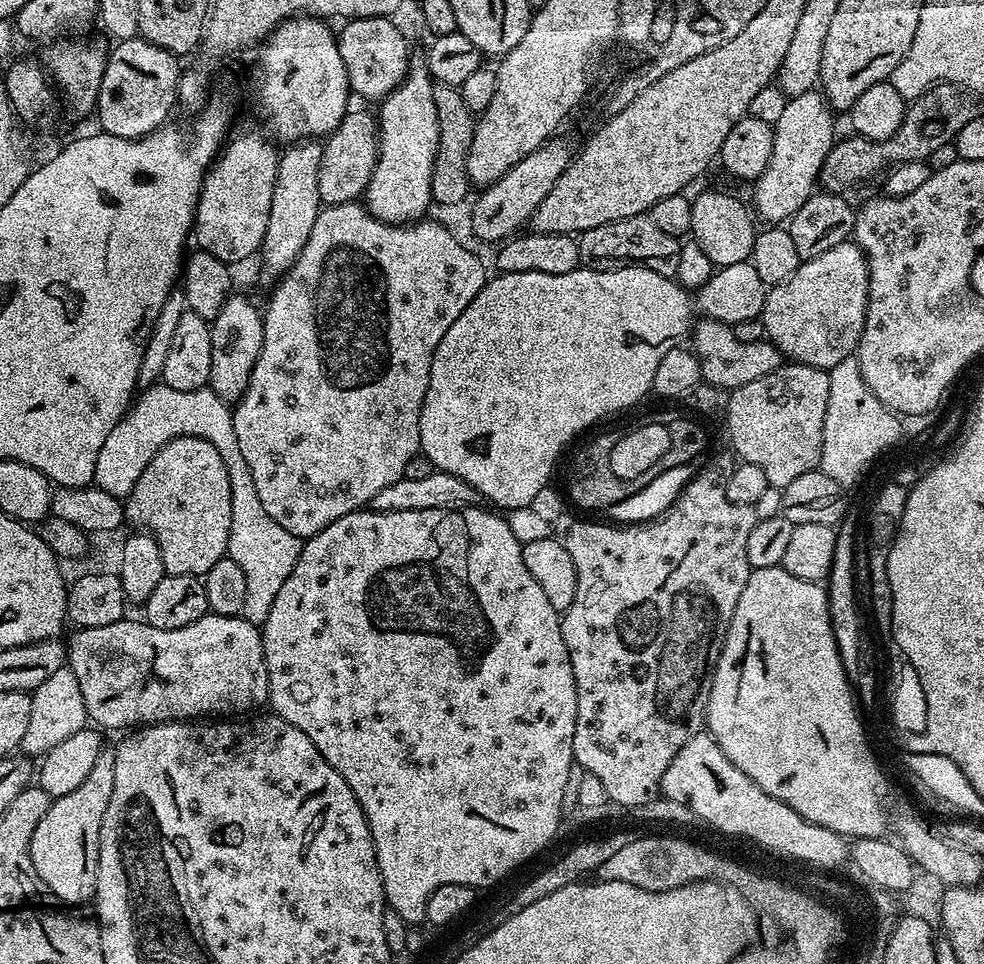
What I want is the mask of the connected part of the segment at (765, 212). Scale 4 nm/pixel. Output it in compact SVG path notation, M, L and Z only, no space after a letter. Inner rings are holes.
M818 90L787 99L784 108L773 121L772 137L774 148L771 150L771 161L766 170L753 183L752 201L755 213L770 224L780 224L791 219L806 198L815 191L821 166L829 150L836 143L834 137L834 112L828 101ZM834 117L834 118L833 118ZM756 206L756 208L755 208Z

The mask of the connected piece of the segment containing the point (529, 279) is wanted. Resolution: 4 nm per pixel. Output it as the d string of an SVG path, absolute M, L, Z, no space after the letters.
M583 266L570 274L538 274L537 272L500 272L489 279L484 289L477 294L474 302L454 318L454 326L446 330L438 350L434 350L430 362L430 382L426 386L426 398L422 402L420 415L420 452L430 458L433 469L454 474L470 486L474 486L481 497L490 500L497 509L511 510L527 508L531 505L538 490L549 487L552 467L560 456L560 451L579 434L583 428L591 426L595 420L608 416L611 412L620 412L631 404L636 404L644 395L652 392L654 373L662 358L670 350L681 347L686 337L693 331L692 300L689 289L676 283L672 276L663 276L661 272L645 268L618 268L614 272L599 272Z

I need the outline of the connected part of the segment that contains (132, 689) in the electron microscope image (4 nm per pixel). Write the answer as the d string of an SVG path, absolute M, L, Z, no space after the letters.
M209 614L178 630L158 630L137 620L125 618L110 626L81 628L66 640L66 664L72 669L74 678L78 678L82 702L86 702L88 718L93 725L101 729L132 730L137 726L171 724L173 720L188 722L193 718L216 718L221 714L248 714L256 710L251 708L267 701L264 637L261 629L245 620L243 615Z

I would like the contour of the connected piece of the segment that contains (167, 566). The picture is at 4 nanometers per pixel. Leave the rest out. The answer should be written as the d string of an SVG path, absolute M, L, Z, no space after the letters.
M179 436L166 442L166 446L162 446L154 458L150 458L146 470L142 470L134 490L126 498L124 514L129 525L137 524L137 529L156 539L162 550L162 562L167 575L190 574L203 577L218 561L225 559L228 551L231 501L232 487L226 462L222 462L222 454L218 454L218 450L214 450L214 446L202 438Z

